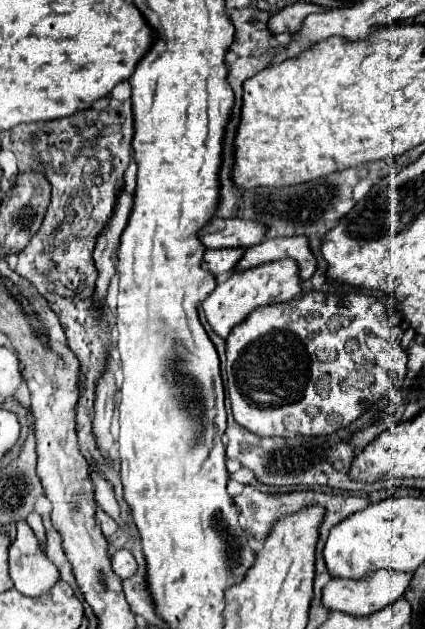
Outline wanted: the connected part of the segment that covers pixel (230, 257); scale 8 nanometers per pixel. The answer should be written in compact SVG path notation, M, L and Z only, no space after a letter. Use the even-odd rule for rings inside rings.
M235 247L235 249L207 249L203 263L207 267L207 271L211 271L213 275L221 275L227 271L233 271L233 267L239 263L239 259L243 257L243 249Z

